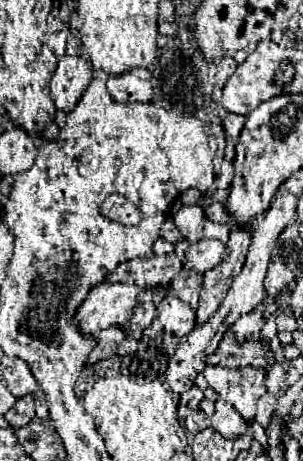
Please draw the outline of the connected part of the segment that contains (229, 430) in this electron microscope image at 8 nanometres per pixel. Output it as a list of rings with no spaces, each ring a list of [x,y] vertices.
[[[221,398],[215,400],[215,410],[211,414],[211,426],[225,438],[241,436],[245,434],[245,428],[247,428],[243,418]]]

